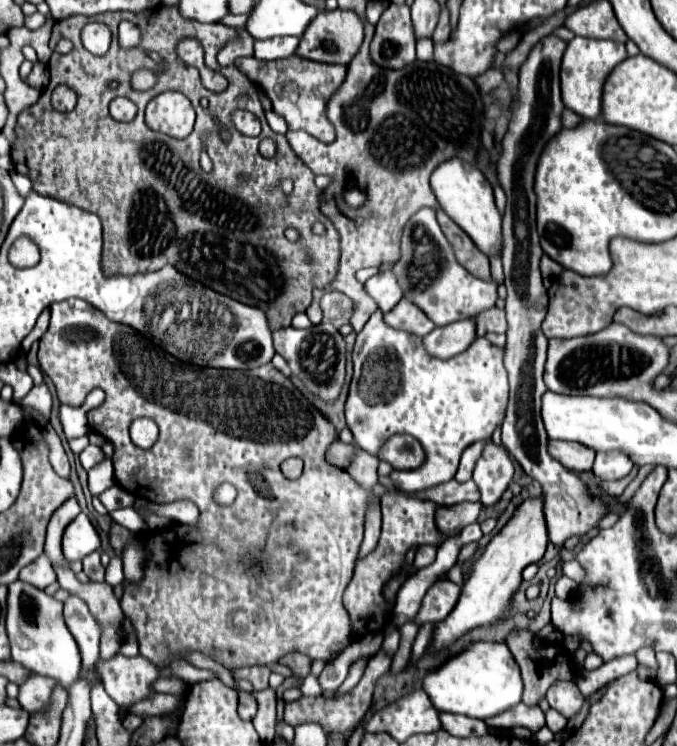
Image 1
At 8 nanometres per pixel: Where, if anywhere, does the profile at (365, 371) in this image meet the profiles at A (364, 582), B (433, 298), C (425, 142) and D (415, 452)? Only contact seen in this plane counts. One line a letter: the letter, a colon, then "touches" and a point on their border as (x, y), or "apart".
A: touches (396, 487)
B: apart
C: touches (367, 321)
D: touches (411, 436)

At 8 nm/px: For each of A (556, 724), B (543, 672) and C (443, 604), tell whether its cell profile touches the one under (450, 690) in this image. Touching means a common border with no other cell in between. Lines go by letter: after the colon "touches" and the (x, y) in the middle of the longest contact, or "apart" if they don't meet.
A: apart
B: touches (518, 667)
C: apart

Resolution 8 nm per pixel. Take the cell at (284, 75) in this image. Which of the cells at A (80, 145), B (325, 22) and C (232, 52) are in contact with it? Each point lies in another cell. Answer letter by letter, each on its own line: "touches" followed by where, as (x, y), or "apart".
A: touches (244, 74)
B: touches (319, 61)
C: touches (242, 56)

